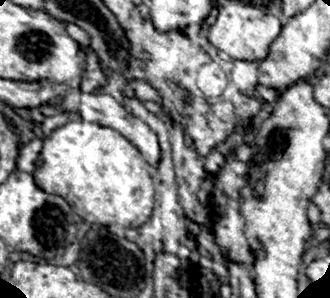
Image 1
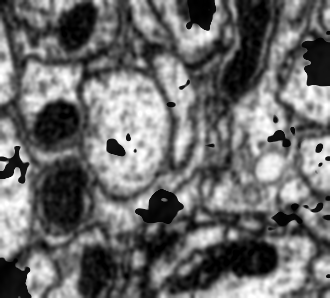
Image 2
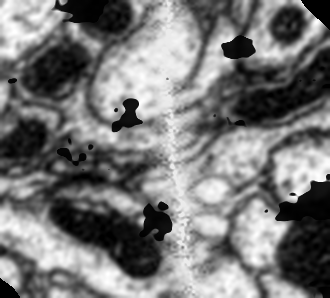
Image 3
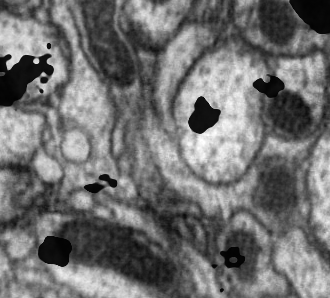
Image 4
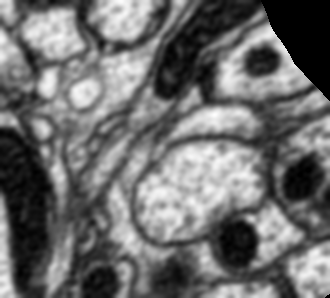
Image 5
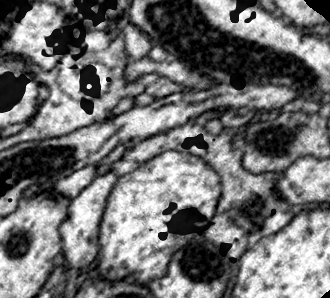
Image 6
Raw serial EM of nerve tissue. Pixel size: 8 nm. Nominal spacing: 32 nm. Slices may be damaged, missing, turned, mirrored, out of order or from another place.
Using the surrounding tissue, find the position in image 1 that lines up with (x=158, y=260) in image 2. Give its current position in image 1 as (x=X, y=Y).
(x=220, y=224)

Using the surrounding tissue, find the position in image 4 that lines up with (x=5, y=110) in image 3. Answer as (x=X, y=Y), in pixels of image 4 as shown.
(x=277, y=253)

